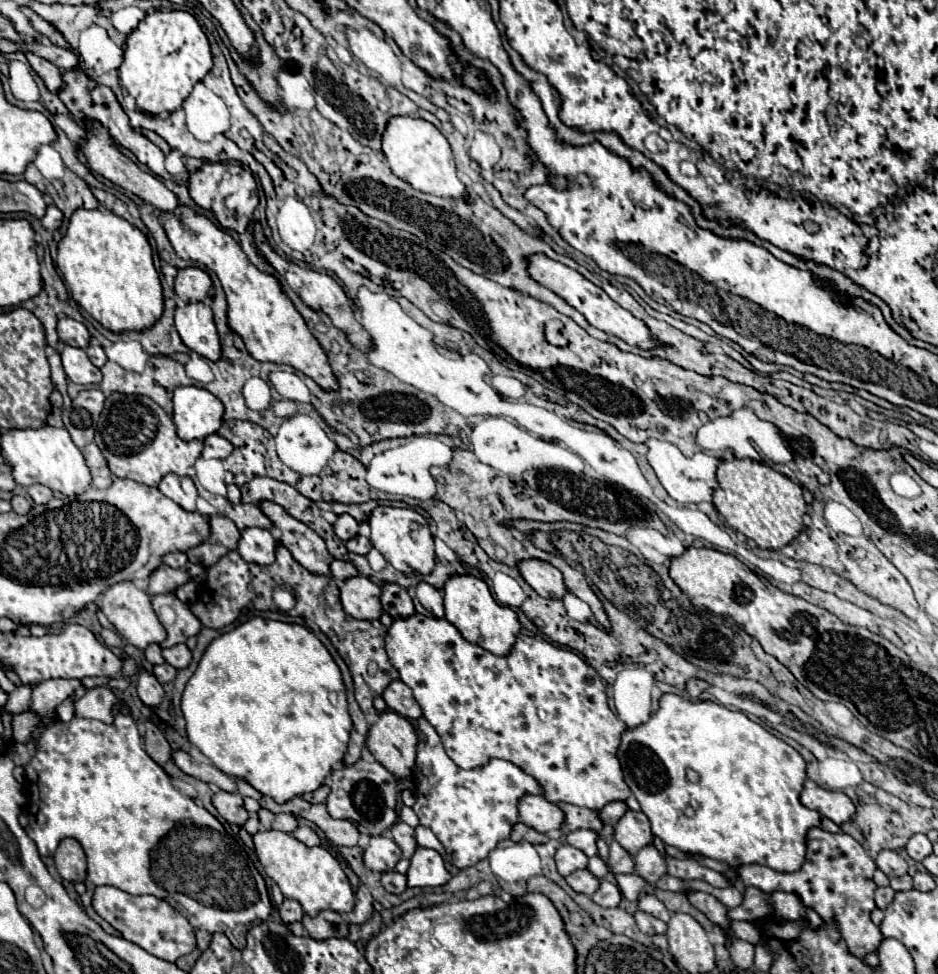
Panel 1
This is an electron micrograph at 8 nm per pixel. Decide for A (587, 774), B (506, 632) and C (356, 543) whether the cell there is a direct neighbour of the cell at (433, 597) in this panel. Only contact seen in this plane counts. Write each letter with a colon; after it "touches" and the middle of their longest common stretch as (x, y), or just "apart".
A: touches (432, 615)
B: touches (442, 602)
C: apart

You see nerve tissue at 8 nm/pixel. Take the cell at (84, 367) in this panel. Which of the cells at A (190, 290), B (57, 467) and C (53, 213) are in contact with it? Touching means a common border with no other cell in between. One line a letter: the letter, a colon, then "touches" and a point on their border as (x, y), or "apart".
A: apart
B: apart
C: apart

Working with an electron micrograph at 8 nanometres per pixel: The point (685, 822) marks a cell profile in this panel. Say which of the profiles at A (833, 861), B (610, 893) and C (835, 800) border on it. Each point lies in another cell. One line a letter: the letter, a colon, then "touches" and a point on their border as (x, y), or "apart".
A: touches (781, 871)
B: apart
C: touches (808, 807)

